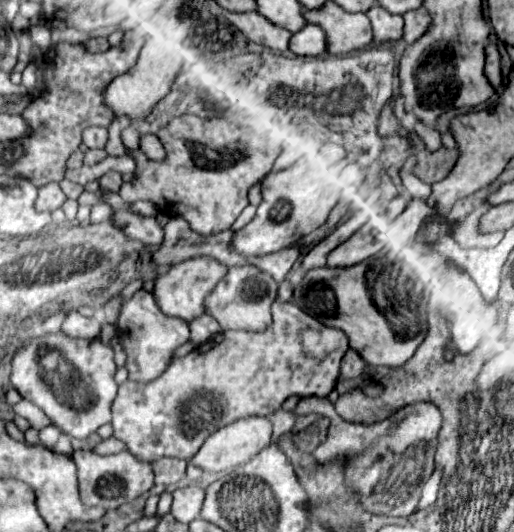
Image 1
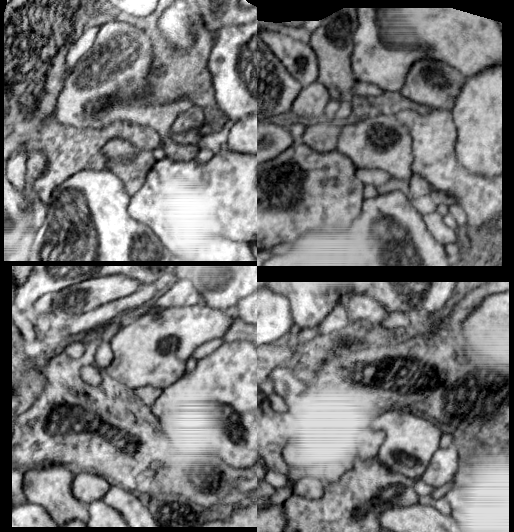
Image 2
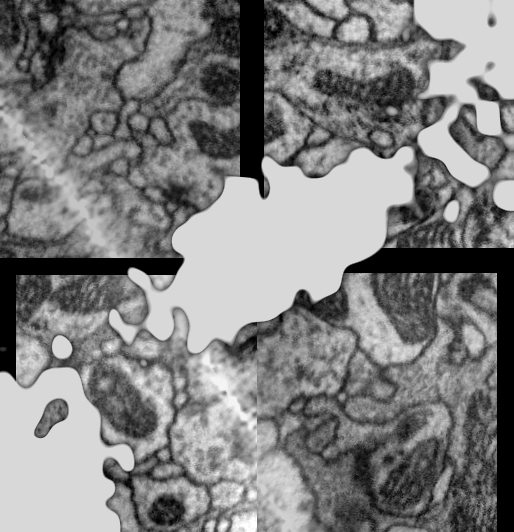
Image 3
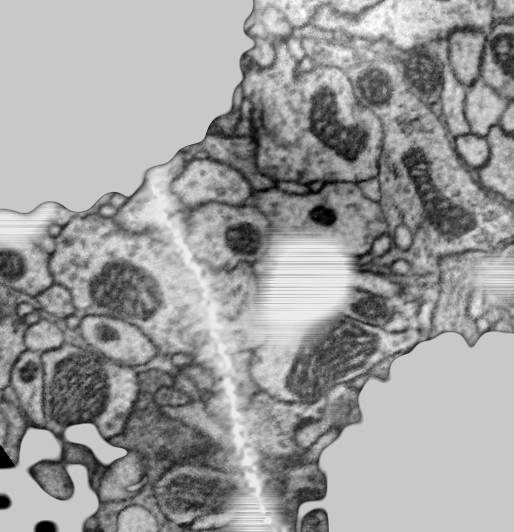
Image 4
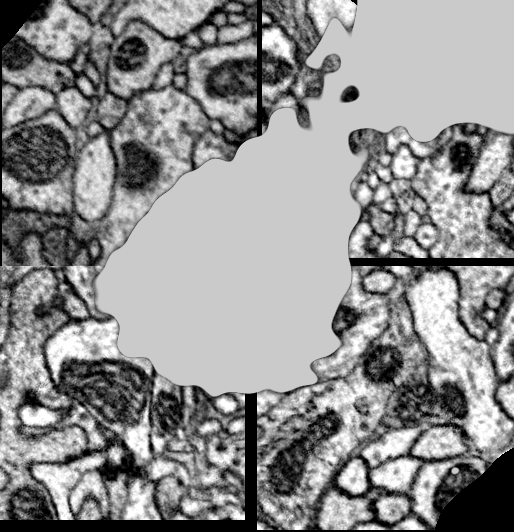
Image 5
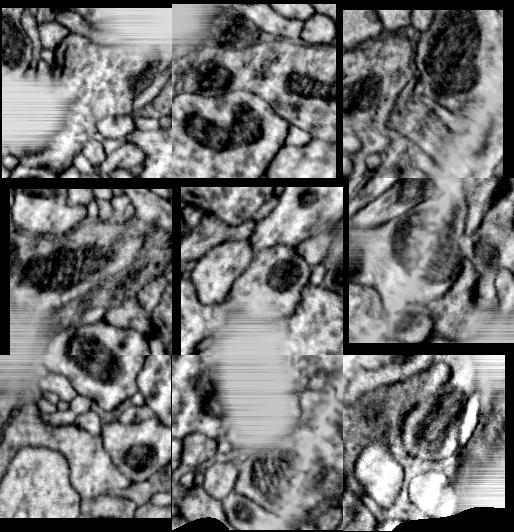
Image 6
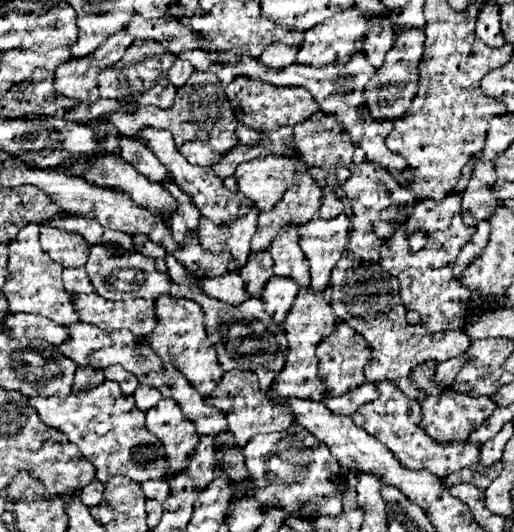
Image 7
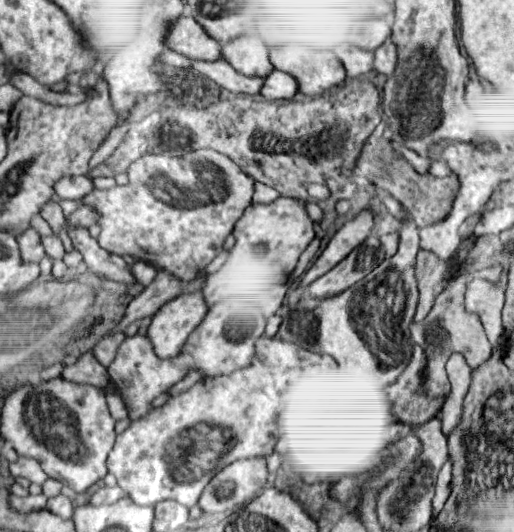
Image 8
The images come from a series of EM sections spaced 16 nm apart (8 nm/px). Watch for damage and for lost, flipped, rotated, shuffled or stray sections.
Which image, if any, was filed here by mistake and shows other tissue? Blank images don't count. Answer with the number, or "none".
7

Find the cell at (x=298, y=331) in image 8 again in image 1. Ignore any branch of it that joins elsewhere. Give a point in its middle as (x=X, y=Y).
(x=382, y=305)

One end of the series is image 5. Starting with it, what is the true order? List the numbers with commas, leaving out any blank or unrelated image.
5, 1, 3, 2, 4, 6, 8

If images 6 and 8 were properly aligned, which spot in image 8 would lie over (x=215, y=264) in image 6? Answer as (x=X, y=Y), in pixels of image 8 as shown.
(x=170, y=319)

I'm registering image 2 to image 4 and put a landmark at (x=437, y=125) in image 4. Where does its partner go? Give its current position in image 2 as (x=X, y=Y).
(x=133, y=485)

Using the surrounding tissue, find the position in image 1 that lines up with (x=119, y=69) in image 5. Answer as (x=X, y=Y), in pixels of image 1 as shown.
(x=130, y=487)

